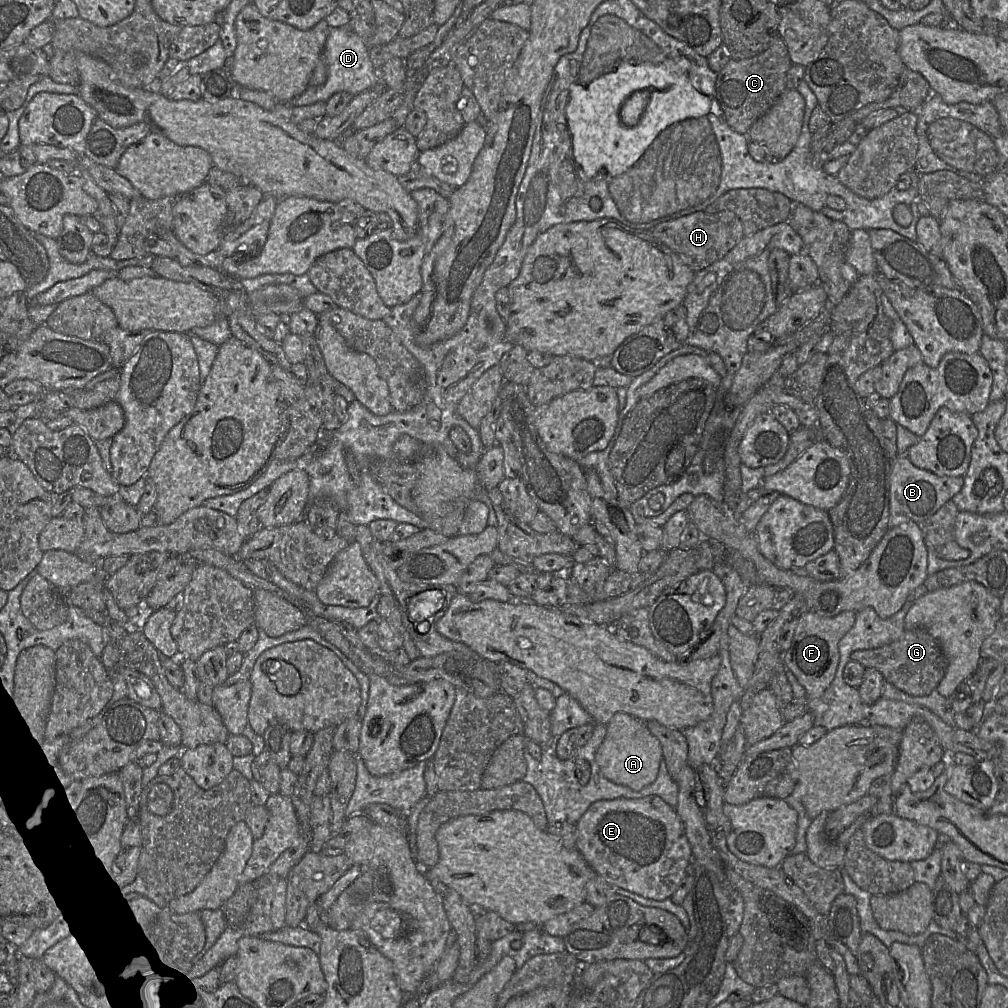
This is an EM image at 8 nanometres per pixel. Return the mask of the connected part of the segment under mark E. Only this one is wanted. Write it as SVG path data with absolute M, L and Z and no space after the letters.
M656 795L592 803L576 824L576 848L595 873L609 884L658 901L670 898L679 886L686 867L693 861L679 816L673 807Z

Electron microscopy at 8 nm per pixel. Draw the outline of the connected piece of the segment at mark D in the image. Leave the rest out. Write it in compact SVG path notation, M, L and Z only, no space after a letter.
M349 26L330 27L324 52L328 68L328 77L321 86L310 87L297 97L294 97L290 104L295 106L306 106L316 102L327 102L337 92L348 92L353 96L383 83L380 73L375 70L370 59L370 48L364 39Z

